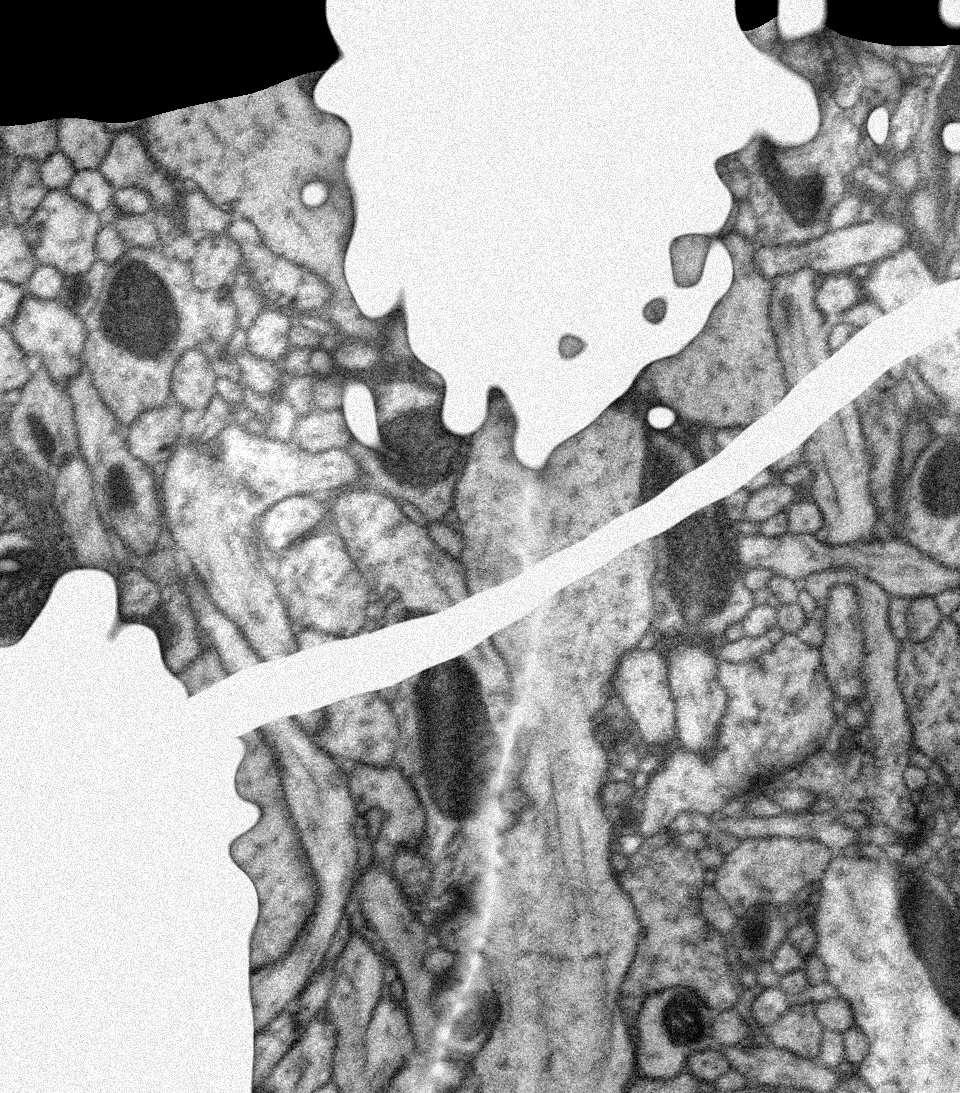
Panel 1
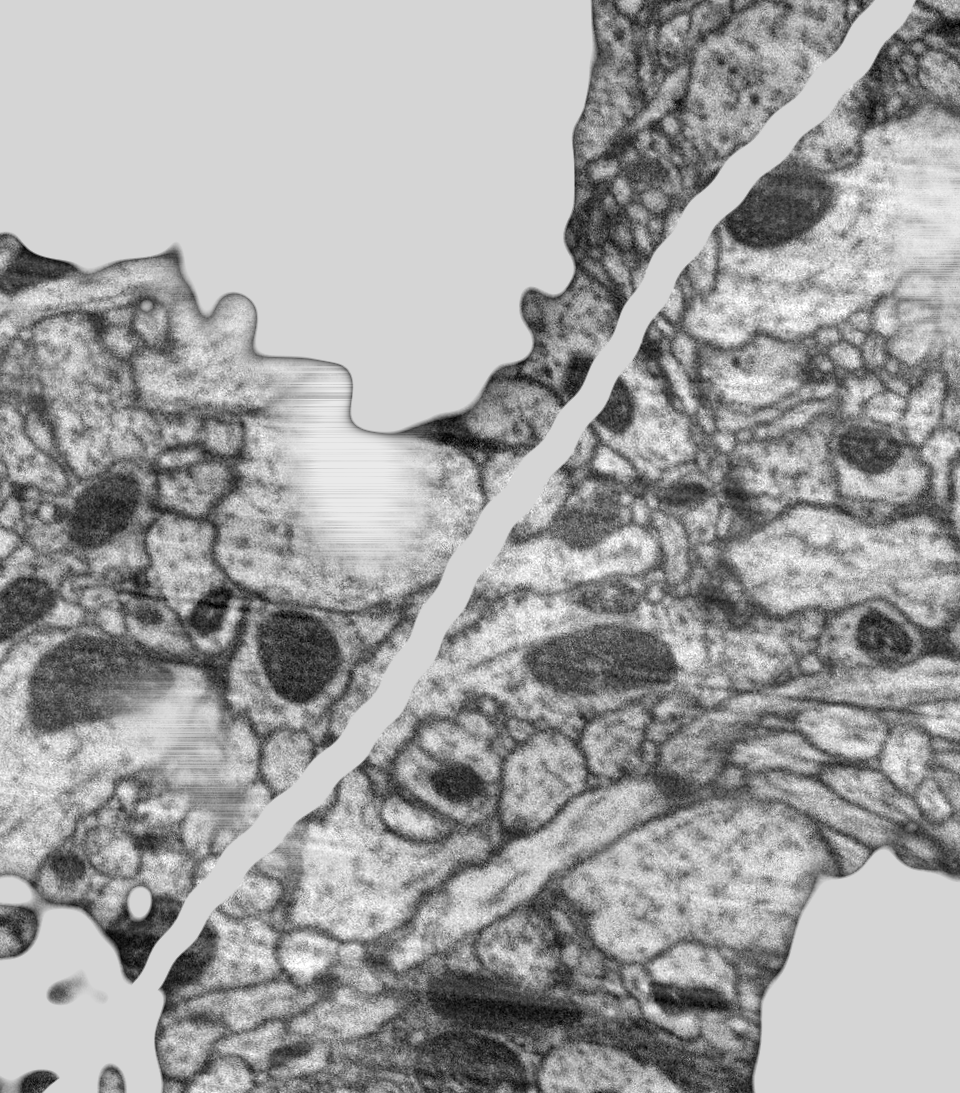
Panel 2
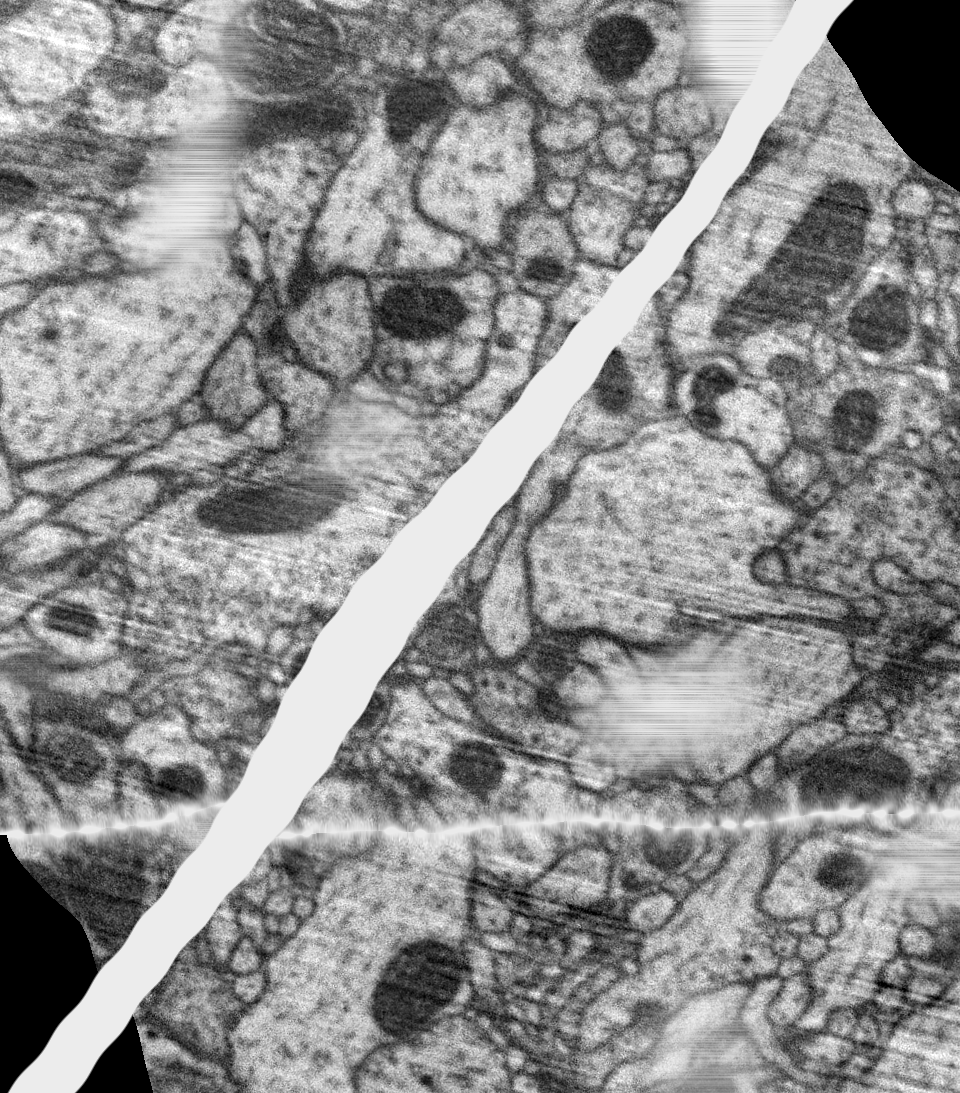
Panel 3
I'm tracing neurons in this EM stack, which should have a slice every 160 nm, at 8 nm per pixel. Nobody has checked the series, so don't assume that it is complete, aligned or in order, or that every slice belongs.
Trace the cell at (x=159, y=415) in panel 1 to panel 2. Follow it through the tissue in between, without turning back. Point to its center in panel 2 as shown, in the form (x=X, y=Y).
(x=306, y=955)

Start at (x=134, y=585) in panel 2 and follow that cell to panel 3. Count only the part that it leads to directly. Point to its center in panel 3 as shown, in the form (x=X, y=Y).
(x=856, y=414)

